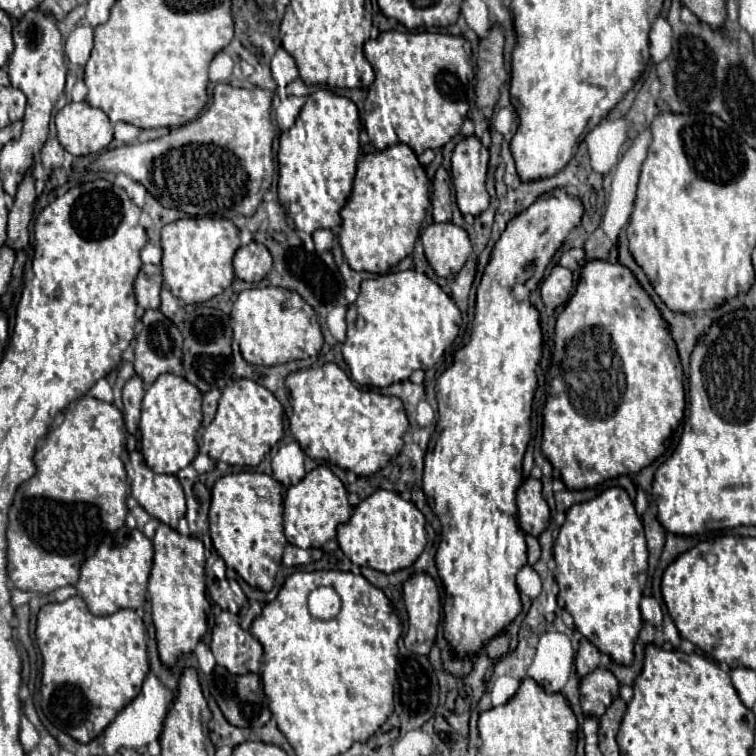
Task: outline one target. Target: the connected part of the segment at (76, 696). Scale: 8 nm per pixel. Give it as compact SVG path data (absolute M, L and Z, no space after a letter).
M79 596L65 602L51 602L39 610L37 616L37 644L43 654L43 680L41 680L41 710L59 730L67 732L75 740L89 744L95 740L137 696L143 680L149 672L147 640L143 620L135 610L119 610L111 616L93 616Z

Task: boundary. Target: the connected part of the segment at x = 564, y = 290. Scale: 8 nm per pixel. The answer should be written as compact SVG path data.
M555 266L551 270L551 274L543 280L541 284L541 298L543 304L551 310L555 310L557 306L563 306L569 300L569 292L573 286L573 276L567 268Z

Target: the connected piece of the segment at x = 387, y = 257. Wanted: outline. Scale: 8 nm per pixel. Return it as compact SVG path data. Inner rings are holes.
M395 144L381 152L365 154L359 160L353 192L341 210L343 222L341 222L341 232L339 232L339 242L341 242L343 254L353 270L383 274L389 268L393 268L399 260L403 260L407 254L413 252L413 244L419 236L419 228L421 228L421 222L423 222L427 206L429 206L427 182L429 180L427 180L423 166L419 164L415 152L407 144Z

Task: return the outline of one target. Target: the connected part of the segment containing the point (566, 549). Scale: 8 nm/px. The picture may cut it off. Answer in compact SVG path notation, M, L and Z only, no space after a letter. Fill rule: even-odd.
M611 486L593 500L573 504L567 510L565 524L559 528L553 554L557 562L555 580L559 586L559 596L565 600L565 610L573 616L575 628L615 662L631 664L633 644L643 626L639 602L647 582L647 546L641 518L637 516L629 494L621 486Z

